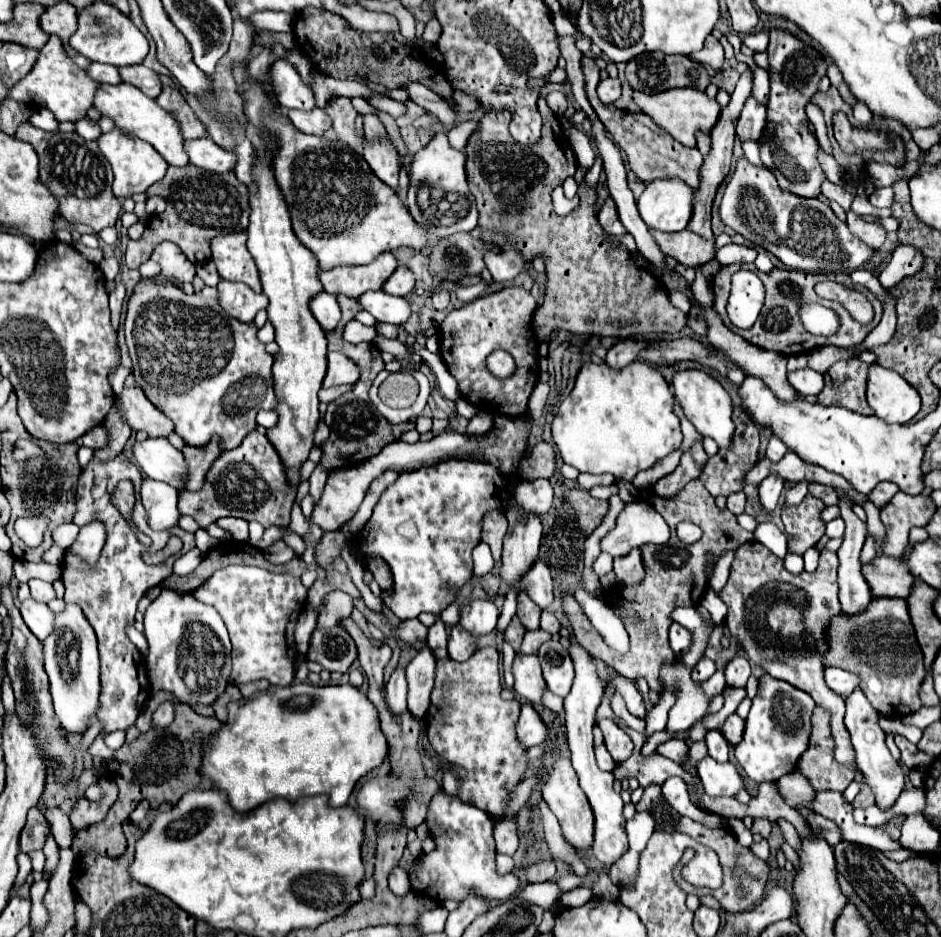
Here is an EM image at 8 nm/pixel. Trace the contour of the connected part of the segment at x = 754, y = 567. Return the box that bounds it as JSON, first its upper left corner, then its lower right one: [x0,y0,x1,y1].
[719,541,855,765]

